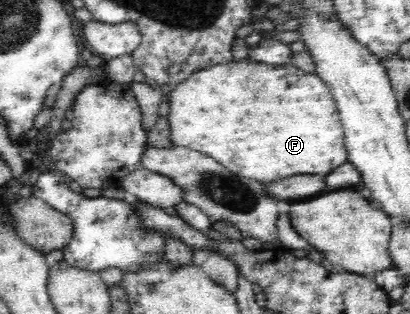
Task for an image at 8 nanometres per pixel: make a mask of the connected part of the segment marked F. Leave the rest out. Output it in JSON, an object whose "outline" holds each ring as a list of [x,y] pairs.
{"outline":[[[246,59],[195,70],[170,91],[167,101],[170,113],[166,118],[173,145],[203,151],[245,179],[270,182],[301,173],[331,173],[347,163],[340,116],[327,84],[317,74],[301,73],[290,61],[269,67],[253,65]]]}

